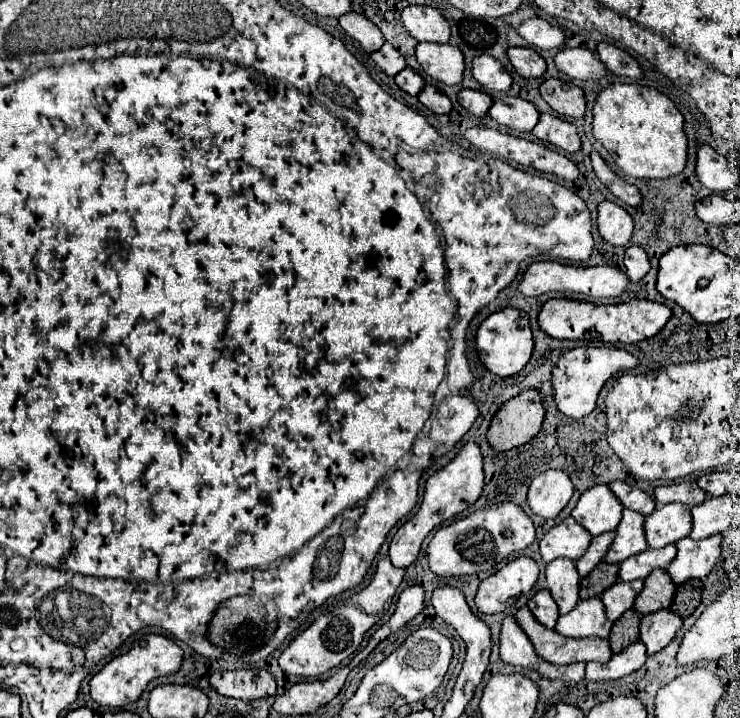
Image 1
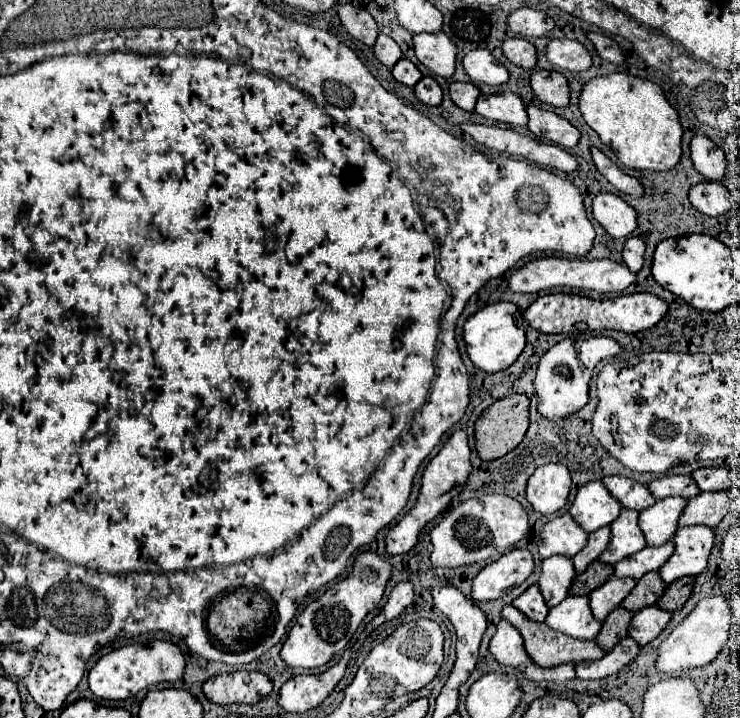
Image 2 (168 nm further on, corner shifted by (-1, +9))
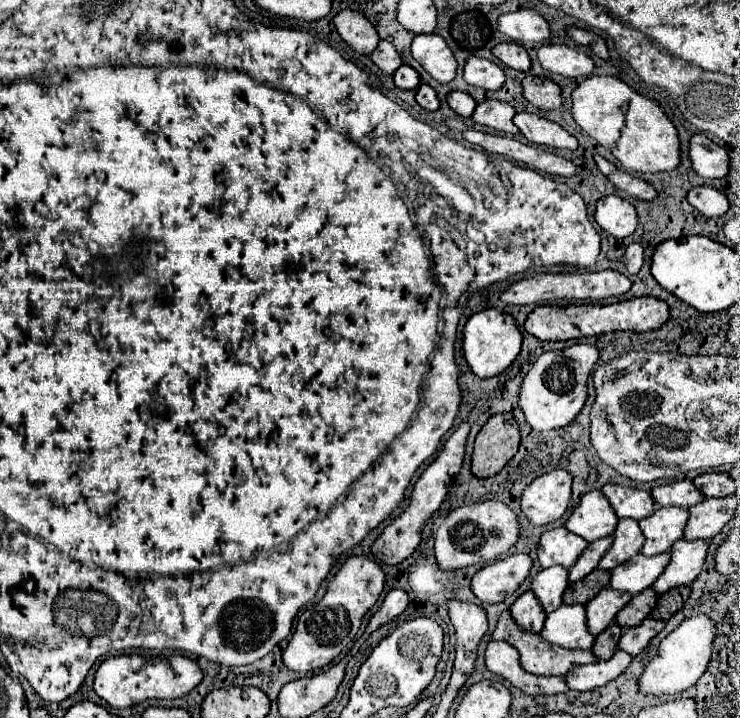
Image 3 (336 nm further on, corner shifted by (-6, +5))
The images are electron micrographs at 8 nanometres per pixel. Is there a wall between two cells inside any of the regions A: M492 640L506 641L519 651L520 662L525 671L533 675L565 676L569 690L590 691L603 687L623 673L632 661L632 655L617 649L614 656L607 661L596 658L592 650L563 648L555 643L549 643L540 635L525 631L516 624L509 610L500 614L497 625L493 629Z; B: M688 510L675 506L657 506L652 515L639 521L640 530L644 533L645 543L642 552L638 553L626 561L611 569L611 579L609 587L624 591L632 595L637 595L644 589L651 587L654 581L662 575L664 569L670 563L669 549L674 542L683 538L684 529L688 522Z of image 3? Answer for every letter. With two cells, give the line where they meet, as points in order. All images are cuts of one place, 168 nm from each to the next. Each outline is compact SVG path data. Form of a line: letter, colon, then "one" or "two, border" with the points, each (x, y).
A: two, border (598, 660), (576, 665), (565, 676)
B: two, border (668, 551), (665, 550), (654, 555), (641, 553)

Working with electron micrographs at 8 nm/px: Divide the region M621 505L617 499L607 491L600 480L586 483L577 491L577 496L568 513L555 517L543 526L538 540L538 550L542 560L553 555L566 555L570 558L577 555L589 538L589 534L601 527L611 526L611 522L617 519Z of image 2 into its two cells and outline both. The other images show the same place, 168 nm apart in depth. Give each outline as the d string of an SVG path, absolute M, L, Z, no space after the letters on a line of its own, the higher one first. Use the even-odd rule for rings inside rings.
M594 480L579 488L569 515L581 529L590 534L601 527L611 526L620 511L620 503L607 491L603 482Z
M569 512L548 521L542 529L538 540L538 553L542 560L553 555L572 558L585 547L589 538L589 534L577 525Z

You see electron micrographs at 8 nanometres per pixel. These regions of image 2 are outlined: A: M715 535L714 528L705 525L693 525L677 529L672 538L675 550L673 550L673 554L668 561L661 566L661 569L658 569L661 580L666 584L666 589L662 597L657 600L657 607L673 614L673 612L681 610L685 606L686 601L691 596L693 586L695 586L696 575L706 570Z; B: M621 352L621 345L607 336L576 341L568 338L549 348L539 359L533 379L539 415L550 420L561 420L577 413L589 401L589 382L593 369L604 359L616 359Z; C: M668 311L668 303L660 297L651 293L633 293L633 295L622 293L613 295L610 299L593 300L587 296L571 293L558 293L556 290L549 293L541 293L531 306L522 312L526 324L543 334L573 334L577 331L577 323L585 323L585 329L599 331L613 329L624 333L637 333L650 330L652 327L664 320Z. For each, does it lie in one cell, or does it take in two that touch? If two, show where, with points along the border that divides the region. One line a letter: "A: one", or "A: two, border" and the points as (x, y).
A: two, border (695, 576), (681, 576), (666, 586)
B: one
C: one

